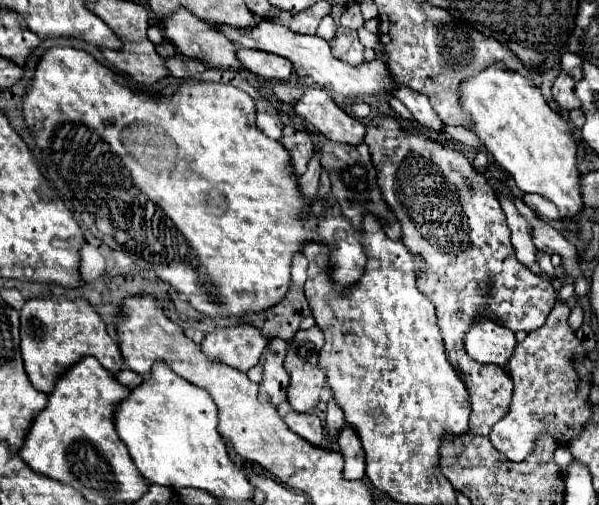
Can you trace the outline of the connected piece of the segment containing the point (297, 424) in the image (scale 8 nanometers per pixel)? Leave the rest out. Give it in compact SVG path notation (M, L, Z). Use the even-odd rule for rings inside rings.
M289 411L283 421L287 423L287 427L301 435L303 439L307 439L313 445L321 445L323 441L323 425L321 419L315 413L297 413L297 411Z

